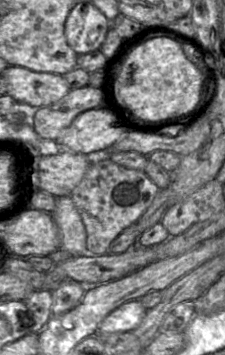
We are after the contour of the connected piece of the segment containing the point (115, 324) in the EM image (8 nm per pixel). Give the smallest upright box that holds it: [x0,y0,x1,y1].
[98,299,147,332]

